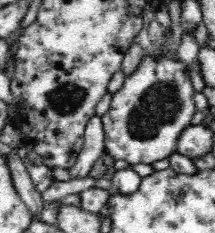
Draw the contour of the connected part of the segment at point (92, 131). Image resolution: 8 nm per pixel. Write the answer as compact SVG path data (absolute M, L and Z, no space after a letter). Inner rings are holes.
M97 113L94 114L84 126L83 146L74 166L69 168L70 173L75 178L90 176L94 164L98 162L98 158L101 158L106 150L106 133L102 117L103 116L99 116Z

